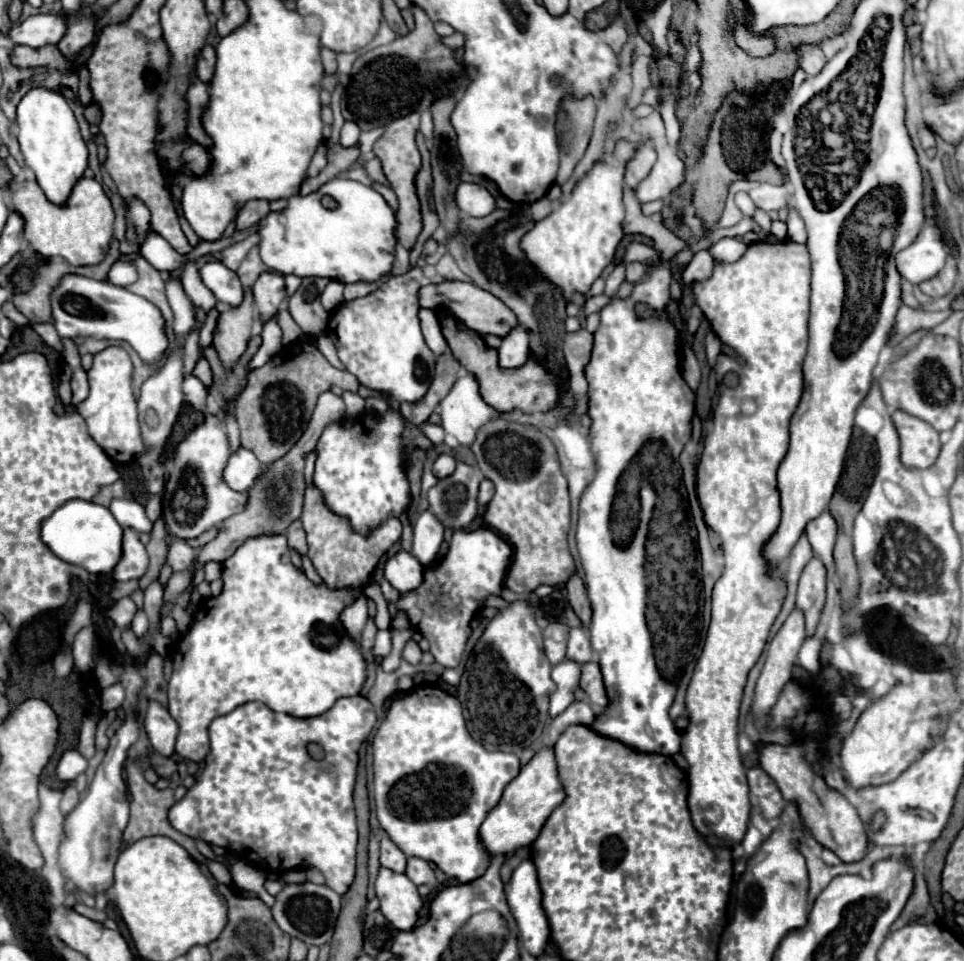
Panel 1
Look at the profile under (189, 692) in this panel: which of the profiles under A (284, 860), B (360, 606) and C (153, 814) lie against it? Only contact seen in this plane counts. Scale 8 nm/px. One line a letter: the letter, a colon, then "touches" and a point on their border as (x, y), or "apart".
A: touches (272, 710)
B: touches (342, 622)
C: apart

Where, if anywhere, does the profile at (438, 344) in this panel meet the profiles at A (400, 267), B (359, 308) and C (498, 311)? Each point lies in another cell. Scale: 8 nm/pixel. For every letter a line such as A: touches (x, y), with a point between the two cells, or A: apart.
A: apart
B: touches (423, 336)
C: touches (429, 309)

